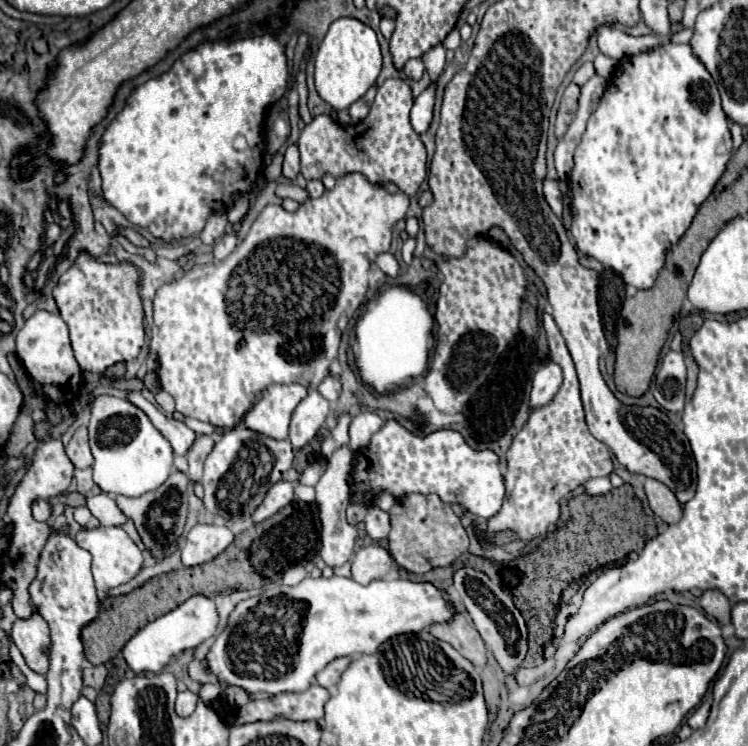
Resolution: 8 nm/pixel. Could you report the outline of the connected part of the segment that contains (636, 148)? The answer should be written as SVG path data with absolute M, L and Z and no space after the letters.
M661 44L621 60L573 154L569 190L571 236L577 250L615 270L625 284L637 290L651 288L665 266L665 252L685 234L699 206L723 176L731 154L729 120L721 108L719 90L689 44Z

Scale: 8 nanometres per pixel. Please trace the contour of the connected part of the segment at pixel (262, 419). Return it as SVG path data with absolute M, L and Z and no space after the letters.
M273 384L263 390L261 400L245 414L243 422L253 432L285 440L291 414L305 396L307 388L301 384Z

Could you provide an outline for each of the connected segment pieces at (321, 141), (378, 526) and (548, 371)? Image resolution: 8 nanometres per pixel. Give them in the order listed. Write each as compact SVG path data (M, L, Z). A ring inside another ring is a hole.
M389 78L377 90L375 102L373 102L367 118L361 120L359 124L343 128L337 122L333 122L327 114L315 116L313 122L307 124L301 130L301 136L299 136L299 142L297 142L299 152L301 152L301 174L303 174L303 178L305 180L321 178L321 174L325 174L325 172L331 172L335 178L345 174L345 172L361 172L373 184L395 182L399 186L399 190L405 192L407 196L417 194L421 182L427 176L427 152L425 152L425 146L423 146L419 134L413 132L413 128L409 124L409 110L411 110L411 106L413 106L411 88L401 78Z
M371 506L365 516L365 532L371 536L371 540L381 542L389 534L389 514L379 510L377 506Z
M553 362L543 364L537 370L537 374L533 376L529 408L535 410L535 408L541 408L541 406L547 406L553 400L553 396L557 394L561 380L563 380L563 372L557 364L553 364Z

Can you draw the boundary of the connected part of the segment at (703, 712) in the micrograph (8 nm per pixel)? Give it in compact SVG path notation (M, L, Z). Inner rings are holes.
M703 702L703 704L699 704L699 708L687 718L687 724L689 724L693 730L703 728L705 722L707 722L707 716L709 716L709 704Z

